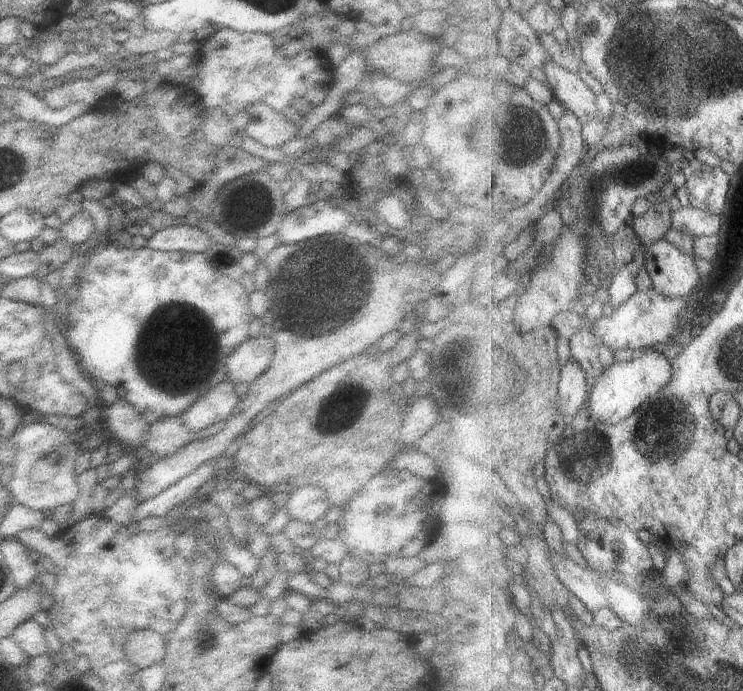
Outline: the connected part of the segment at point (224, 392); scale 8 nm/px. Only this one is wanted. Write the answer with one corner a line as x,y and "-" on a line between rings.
223,379
180,414
183,424
193,436
206,426
219,420
223,422
235,410
241,396
235,393
233,385
231,381

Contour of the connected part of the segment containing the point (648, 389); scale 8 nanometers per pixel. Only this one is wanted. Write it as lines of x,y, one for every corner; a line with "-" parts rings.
655,349
647,350
641,358
635,362
631,360
616,361
595,381
588,405
583,408
584,416
607,423
621,423
623,419
630,417
643,404
649,402
649,398
657,395
662,388
670,383
674,375
673,362

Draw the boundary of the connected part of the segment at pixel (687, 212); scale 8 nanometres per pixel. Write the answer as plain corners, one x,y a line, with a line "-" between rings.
691,204
680,207
672,214
672,227
680,230
684,235
702,237
723,232
721,226
722,215
698,209

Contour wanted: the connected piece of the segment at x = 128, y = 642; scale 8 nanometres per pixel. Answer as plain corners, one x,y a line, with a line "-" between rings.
149,629
130,632
124,640
124,657
138,670
161,663
166,651
165,638

